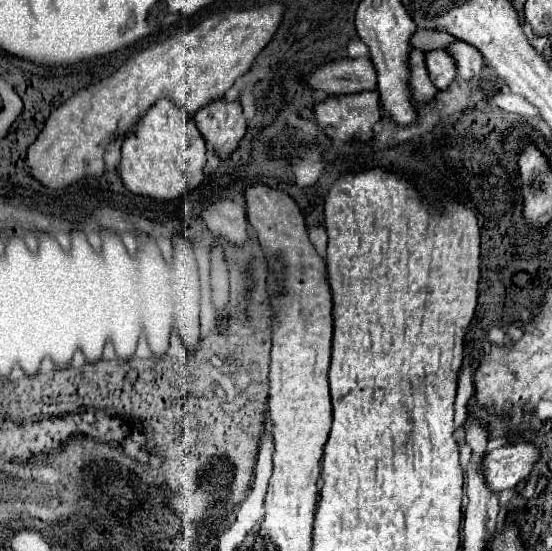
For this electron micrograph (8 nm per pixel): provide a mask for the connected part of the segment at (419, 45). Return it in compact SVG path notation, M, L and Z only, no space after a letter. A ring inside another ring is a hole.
M417 31L411 37L411 43L415 49L421 51L433 51L433 49L447 49L447 45L455 43L457 39L451 33L443 33L443 31Z

